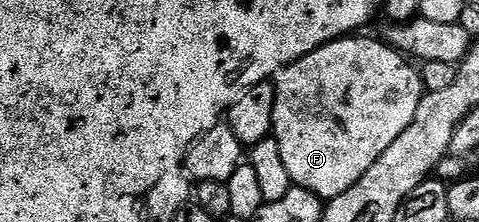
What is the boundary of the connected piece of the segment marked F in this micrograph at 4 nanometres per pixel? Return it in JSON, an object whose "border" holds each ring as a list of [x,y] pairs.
{"border":[[[346,36],[337,39],[336,42],[329,42],[326,46],[320,46],[315,52],[295,60],[289,66],[284,66],[275,76],[277,95],[275,96],[271,137],[279,144],[279,152],[283,155],[283,165],[287,168],[287,176],[291,176],[294,187],[311,192],[316,198],[322,200],[343,196],[343,192],[347,192],[347,188],[354,186],[363,176],[363,172],[367,172],[367,168],[371,168],[371,164],[375,164],[375,160],[379,160],[379,156],[383,156],[383,152],[387,152],[387,148],[391,148],[391,144],[395,144],[395,140],[399,140],[403,128],[407,128],[407,124],[411,124],[411,120],[415,120],[415,108],[419,108],[419,100],[423,93],[418,67],[406,55],[400,54],[384,41],[376,42],[373,38],[361,37],[365,36]]]}

